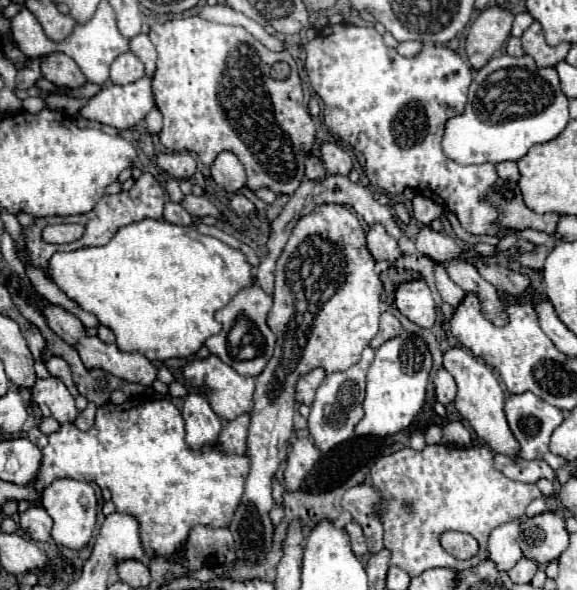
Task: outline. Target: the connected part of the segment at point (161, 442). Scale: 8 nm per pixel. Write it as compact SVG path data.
M129 399L123 405L107 403L99 407L95 425L89 431L77 429L73 423L61 425L57 433L49 435L49 443L43 449L43 459L31 489L43 491L55 479L77 479L77 481L93 481L101 489L103 485L111 491L111 501L119 507L119 513L129 513L139 519L141 541L147 557L151 551L157 551L165 557L177 559L183 553L183 543L191 533L191 527L197 523L211 527L229 525L241 495L243 485L249 473L249 459L241 455L225 455L215 445L207 445L201 451L191 451L185 443L185 423L179 409L169 399L155 401L139 401Z

